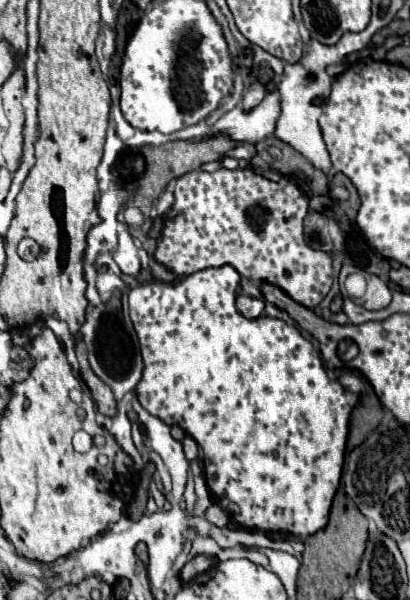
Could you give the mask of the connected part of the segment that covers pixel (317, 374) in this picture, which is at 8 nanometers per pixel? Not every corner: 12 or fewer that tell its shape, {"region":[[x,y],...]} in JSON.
{"region":[[206,268],[128,294],[140,404],[244,526],[326,526],[358,394]]}

